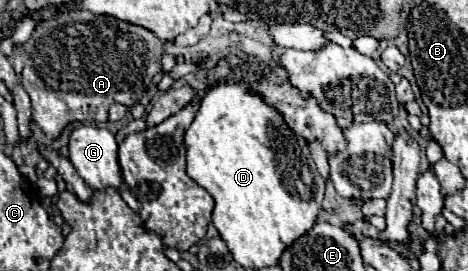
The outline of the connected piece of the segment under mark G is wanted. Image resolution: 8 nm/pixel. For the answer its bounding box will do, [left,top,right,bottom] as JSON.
[68,124,122,190]

